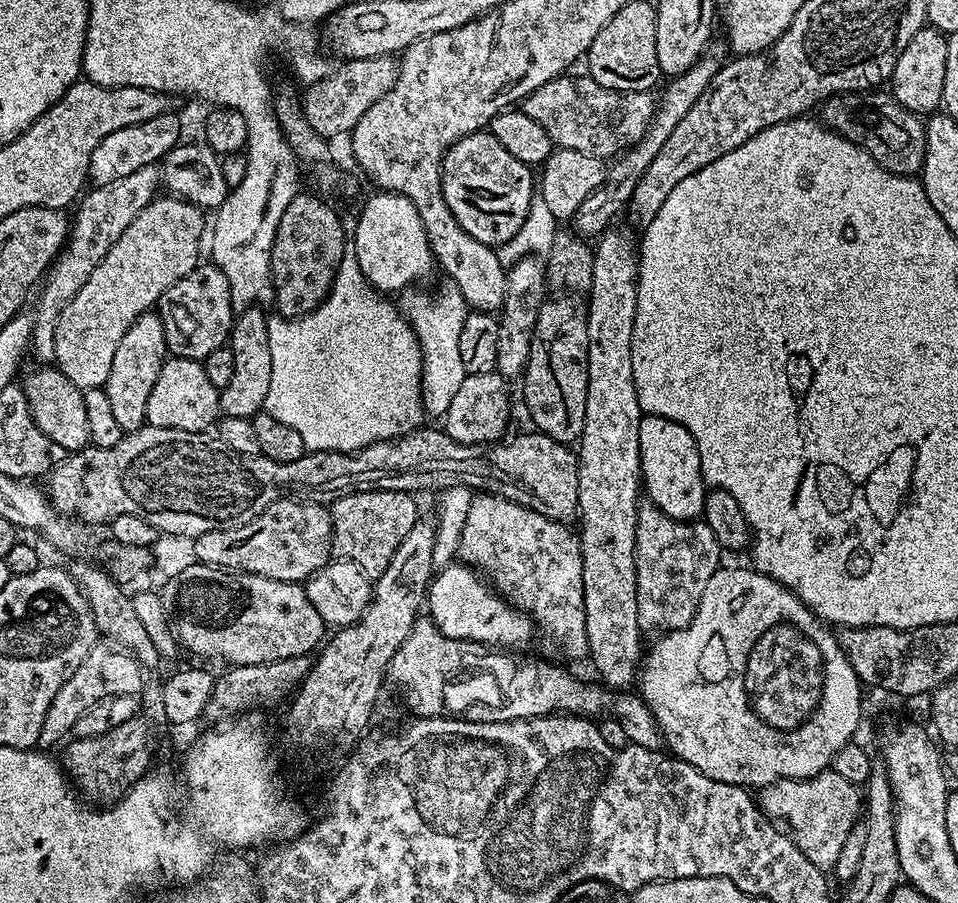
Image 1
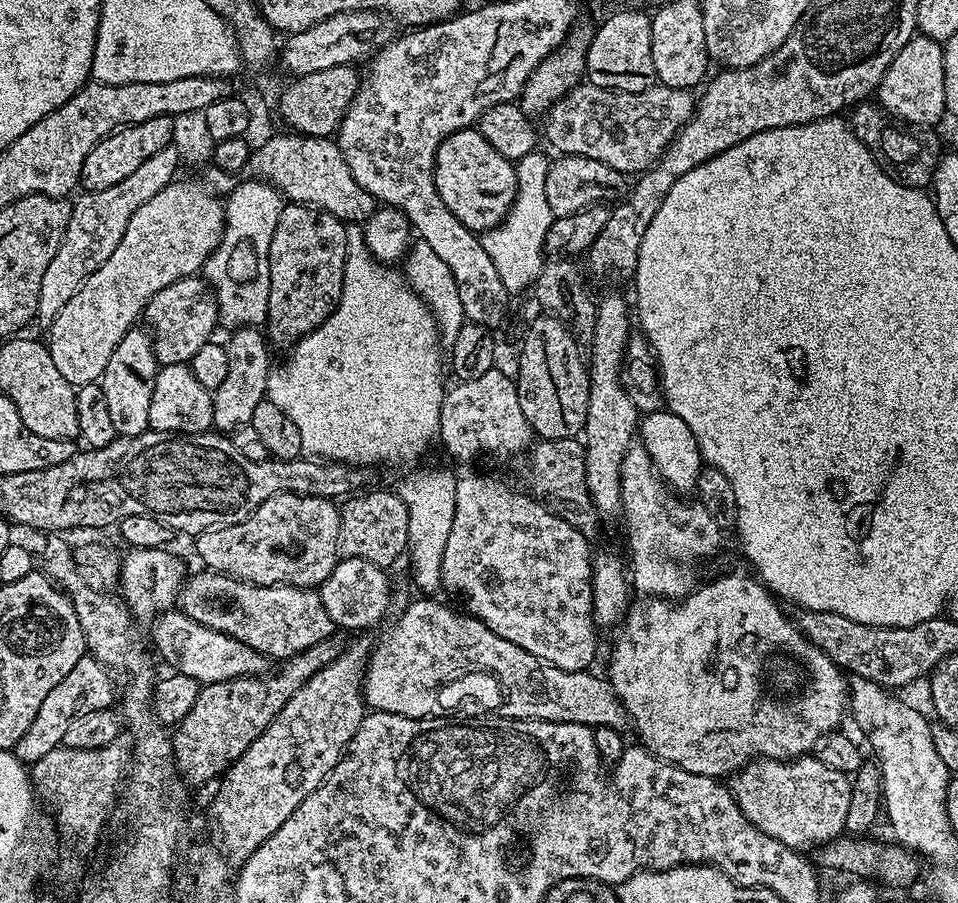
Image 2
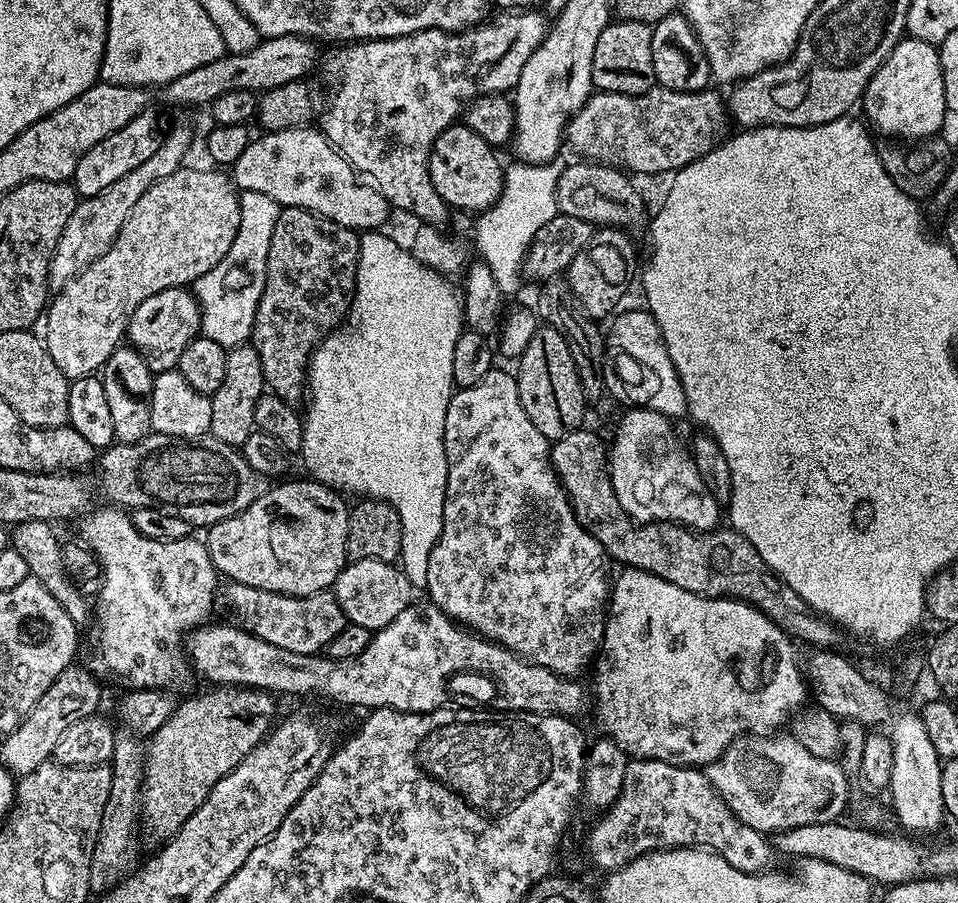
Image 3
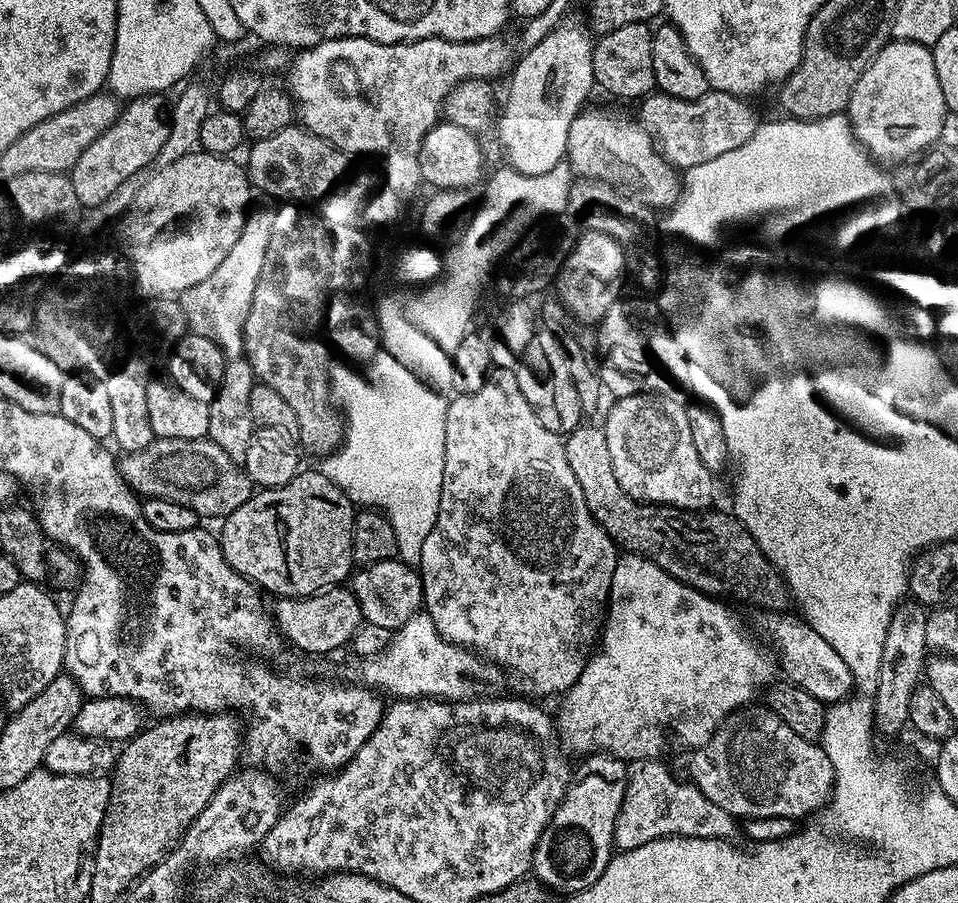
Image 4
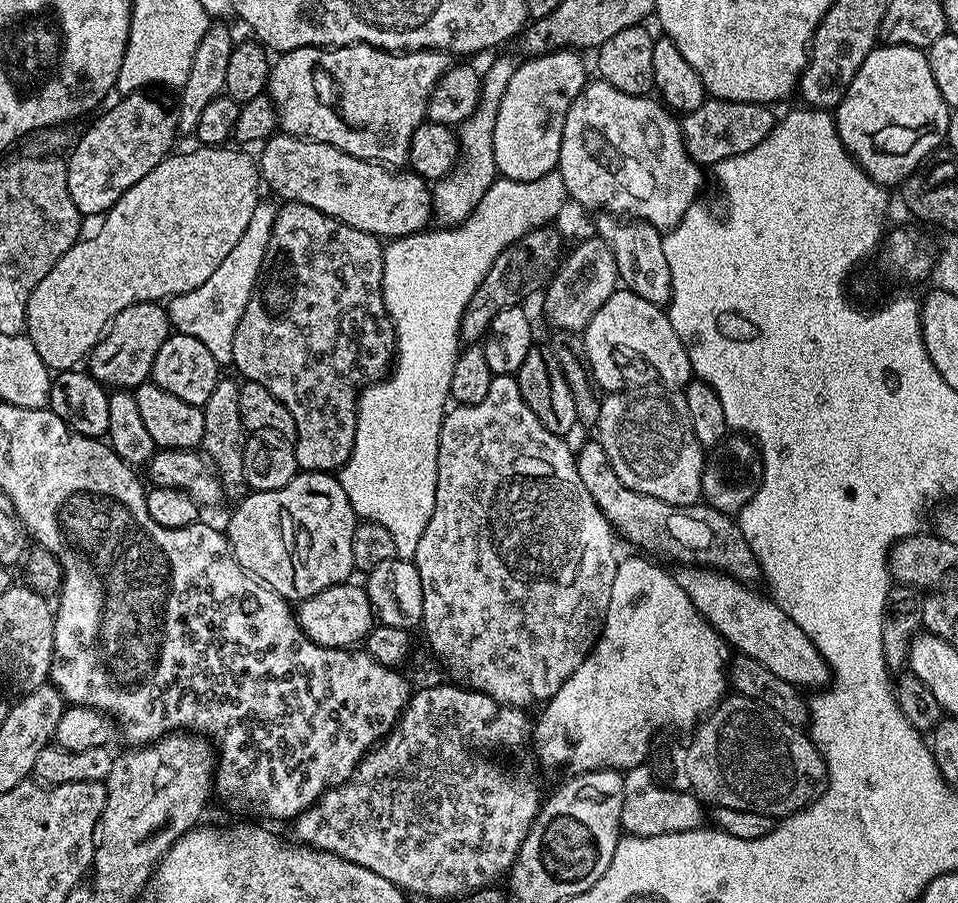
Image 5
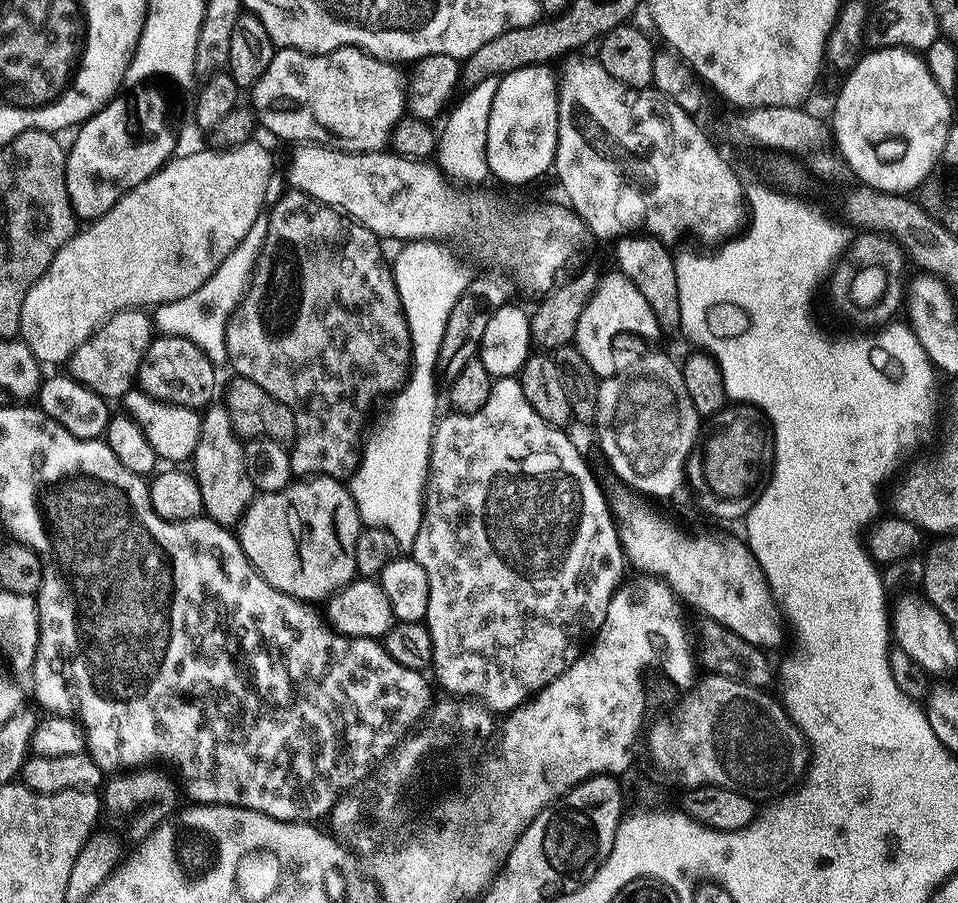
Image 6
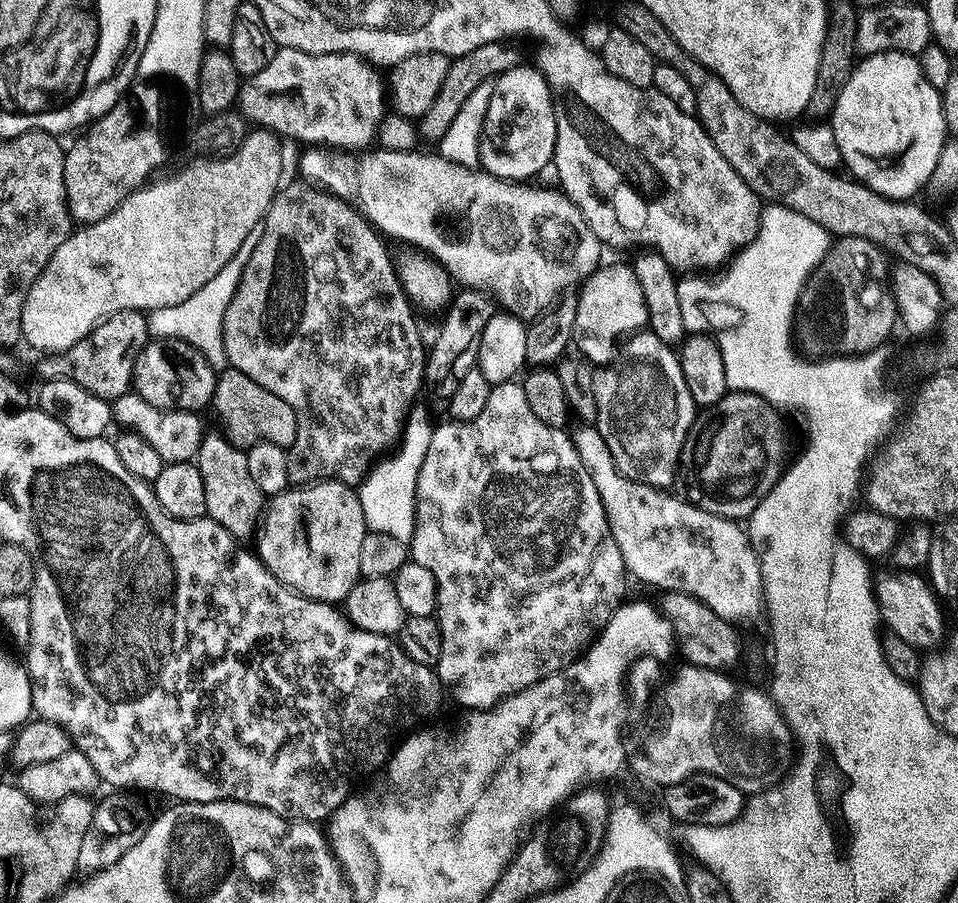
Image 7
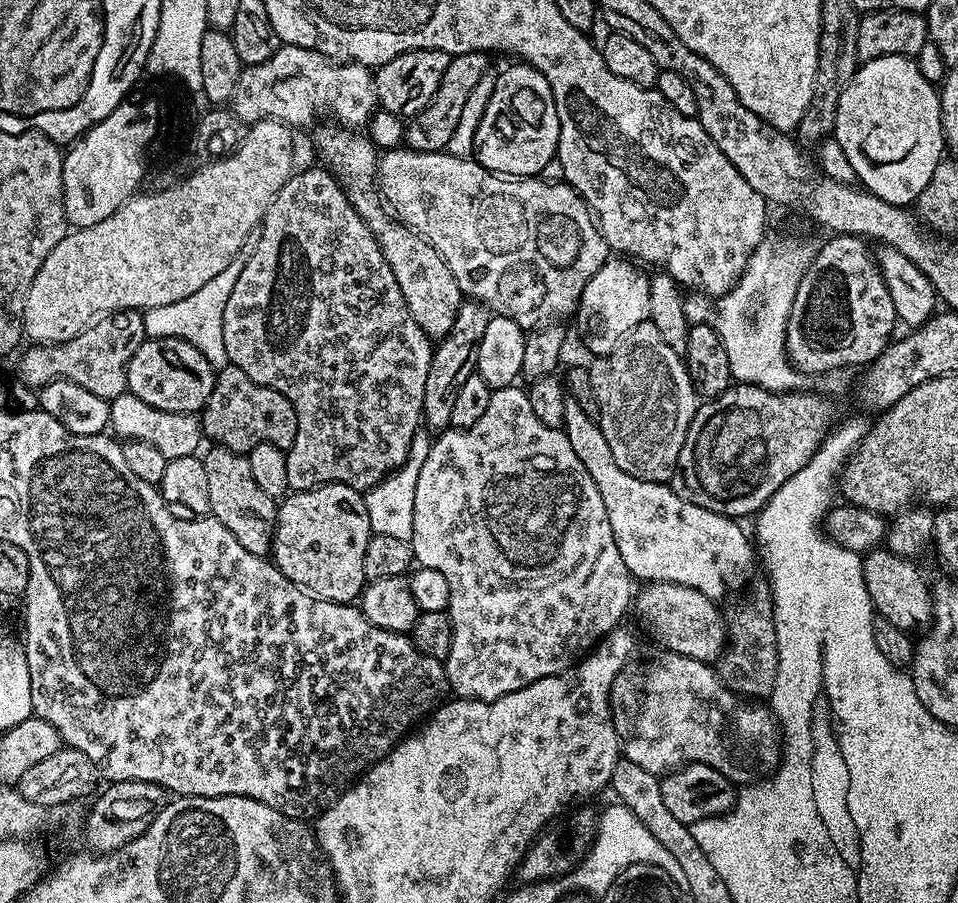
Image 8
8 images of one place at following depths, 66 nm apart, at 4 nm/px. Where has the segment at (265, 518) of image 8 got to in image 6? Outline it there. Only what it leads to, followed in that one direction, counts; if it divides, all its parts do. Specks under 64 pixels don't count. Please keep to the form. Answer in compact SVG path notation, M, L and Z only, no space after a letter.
M213 402L203 409L198 446L192 455L190 467L198 482L198 490L202 490L203 515L225 526L239 525L244 511L252 505L254 489L246 474L244 444L237 436L223 403Z

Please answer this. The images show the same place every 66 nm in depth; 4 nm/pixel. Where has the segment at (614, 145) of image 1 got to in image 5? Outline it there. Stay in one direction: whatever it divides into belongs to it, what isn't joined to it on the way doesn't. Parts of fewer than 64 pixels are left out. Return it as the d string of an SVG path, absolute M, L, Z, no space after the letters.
M705 99L698 110L687 113L682 120L684 145L688 156L701 166L714 166L718 161L738 154L746 154L746 150L754 150L758 142L762 142L772 134L774 119L771 107L737 100Z

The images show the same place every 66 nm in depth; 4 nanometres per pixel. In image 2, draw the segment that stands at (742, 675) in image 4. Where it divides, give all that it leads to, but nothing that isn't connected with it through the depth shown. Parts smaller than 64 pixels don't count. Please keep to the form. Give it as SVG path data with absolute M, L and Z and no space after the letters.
M720 576L709 584L701 583L689 596L679 602L663 598L640 598L636 605L633 603L625 611L624 619L615 633L617 634L616 645L612 648L612 661L608 664L607 675L610 677L616 696L622 702L624 711L628 713L631 727L633 729L636 727L636 732L640 735L639 743L659 760L676 764L690 774L728 778L757 758L794 760L809 755L815 749L817 742L823 740L826 733L835 732L841 727L840 719L846 716L850 688L846 683L845 673L821 648L814 646L803 636L796 627L793 617L787 616L776 605L777 597L769 592L759 579L749 576Z

